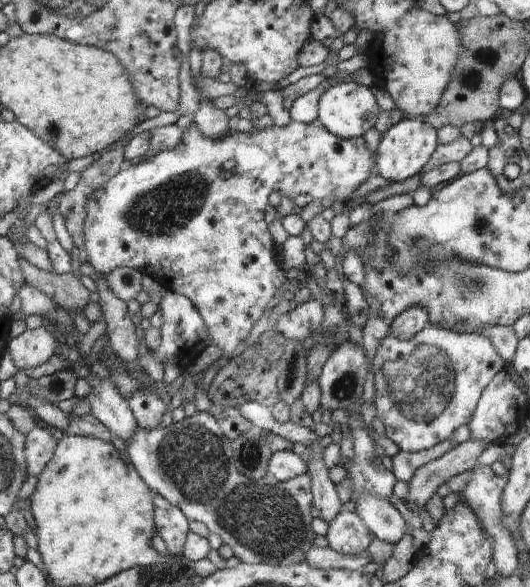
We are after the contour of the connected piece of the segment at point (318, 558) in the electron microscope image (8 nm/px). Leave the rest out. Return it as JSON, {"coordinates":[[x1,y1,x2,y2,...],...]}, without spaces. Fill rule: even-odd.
{"coordinates":[[314,546,305,553,304,560,313,568,336,568,343,570,362,570,369,563,366,552,356,555,344,555,334,551,330,546]]}

